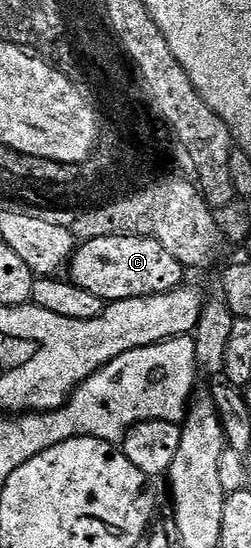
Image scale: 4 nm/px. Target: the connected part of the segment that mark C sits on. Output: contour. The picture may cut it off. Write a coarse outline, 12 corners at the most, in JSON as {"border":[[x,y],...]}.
{"border":[[153,238],[83,241],[69,279],[105,303],[183,285]]}

